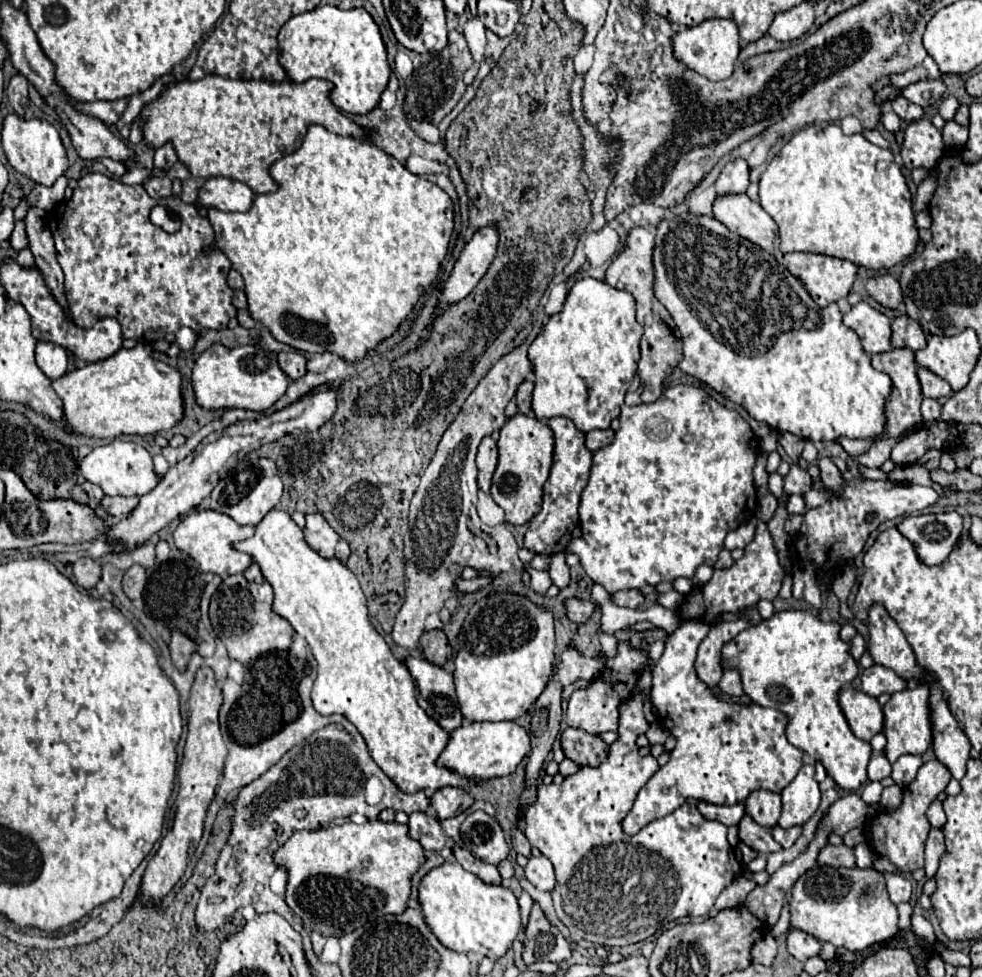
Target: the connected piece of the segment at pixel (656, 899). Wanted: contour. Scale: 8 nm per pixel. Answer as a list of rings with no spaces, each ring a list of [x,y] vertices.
[[[634,693],[620,705],[620,739],[610,745],[608,759],[596,769],[582,767],[560,785],[540,785],[538,799],[526,813],[524,833],[528,841],[552,861],[556,871],[558,887],[552,893],[556,915],[570,929],[572,937],[588,939],[604,947],[644,941],[678,917],[708,915],[720,891],[740,873],[734,849],[726,841],[726,825],[704,819],[694,805],[678,807],[678,811],[648,823],[632,837],[622,831],[622,821],[632,809],[636,793],[646,785],[652,773],[658,771],[658,761],[652,755],[638,755],[636,737],[646,731],[648,721],[642,713],[642,699],[640,693]]]

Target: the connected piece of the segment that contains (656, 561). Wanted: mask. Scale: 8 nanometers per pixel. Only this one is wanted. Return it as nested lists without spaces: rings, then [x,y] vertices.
[[[676,385],[666,389],[656,403],[650,405],[634,405],[622,407],[620,413],[620,429],[616,431],[616,437],[610,445],[598,449],[592,459],[592,471],[590,471],[590,481],[586,489],[582,491],[580,497],[580,527],[582,527],[582,537],[576,541],[570,541],[566,547],[566,553],[574,553],[580,557],[580,565],[584,567],[586,575],[602,585],[610,595],[618,591],[628,591],[628,589],[642,589],[644,585],[656,585],[660,581],[674,581],[676,577],[692,577],[696,567],[700,565],[714,565],[718,553],[724,547],[724,537],[728,531],[734,531],[740,527],[744,521],[754,517],[756,511],[756,487],[752,479],[752,467],[756,461],[756,451],[758,451],[758,441],[750,429],[750,425],[736,413],[720,403],[716,403],[710,395],[706,395],[704,389],[694,387],[694,385]]]

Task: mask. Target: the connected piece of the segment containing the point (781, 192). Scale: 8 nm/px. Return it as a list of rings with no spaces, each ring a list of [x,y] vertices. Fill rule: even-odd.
[[[834,123],[810,125],[790,137],[760,177],[760,205],[780,229],[782,251],[822,253],[848,259],[868,269],[894,267],[914,253],[918,231],[914,227],[912,195],[906,179],[888,149],[872,145],[860,133],[846,135]]]

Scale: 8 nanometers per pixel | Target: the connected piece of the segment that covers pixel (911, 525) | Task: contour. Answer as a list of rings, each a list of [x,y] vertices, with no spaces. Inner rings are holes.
[[[958,513],[912,515],[906,517],[898,531],[910,539],[918,557],[926,565],[942,563],[964,533],[964,519]]]

